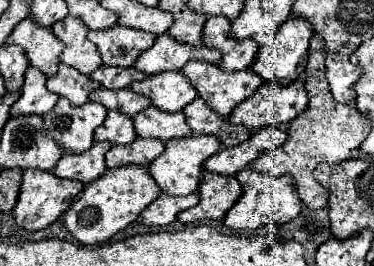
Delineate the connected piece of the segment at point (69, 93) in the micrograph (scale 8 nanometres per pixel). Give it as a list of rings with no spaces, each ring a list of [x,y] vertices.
[[[60,63],[58,73],[46,81],[46,89],[60,97],[66,97],[74,107],[78,107],[88,101],[88,93],[92,91],[92,81],[90,77],[78,73],[76,69]]]

